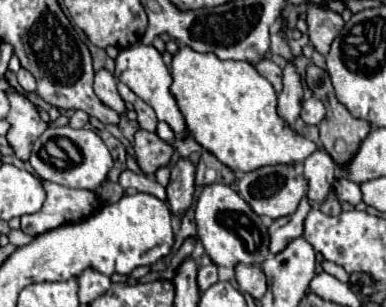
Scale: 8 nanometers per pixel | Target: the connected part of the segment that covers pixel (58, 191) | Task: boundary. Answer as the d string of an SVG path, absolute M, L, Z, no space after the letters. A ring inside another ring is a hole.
M42 182L46 202L40 212L20 218L24 234L40 236L62 224L76 224L102 208L102 200L94 190L72 190L54 182Z

